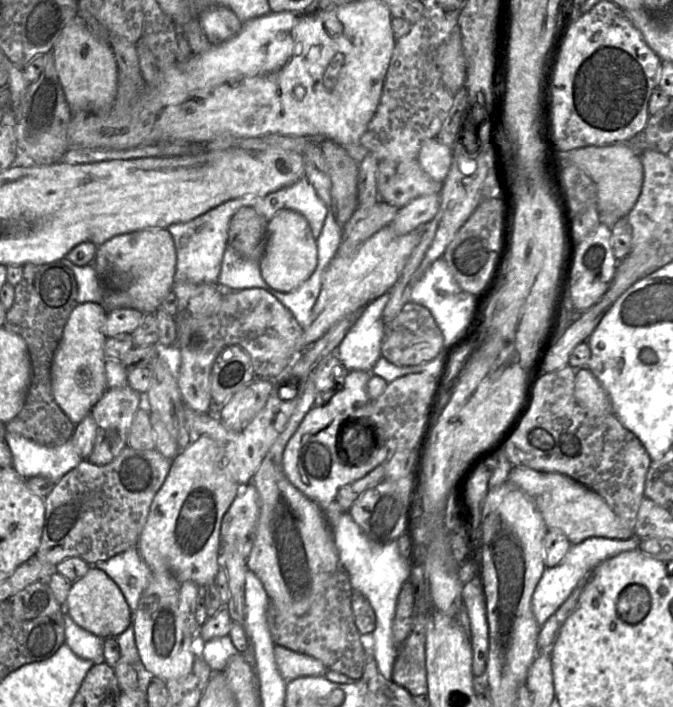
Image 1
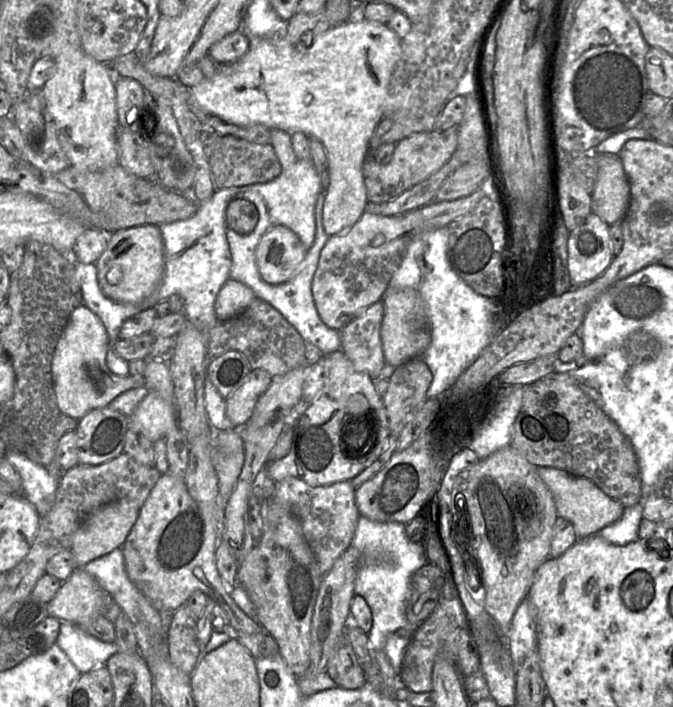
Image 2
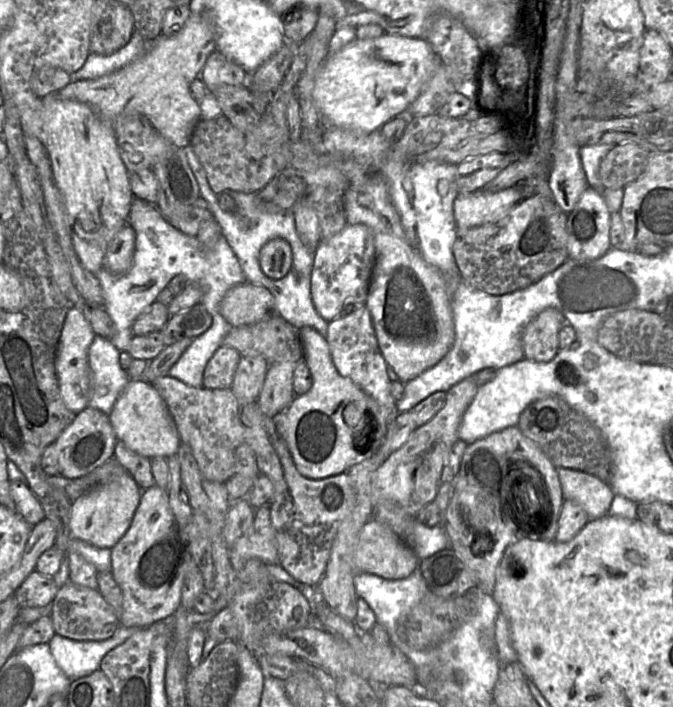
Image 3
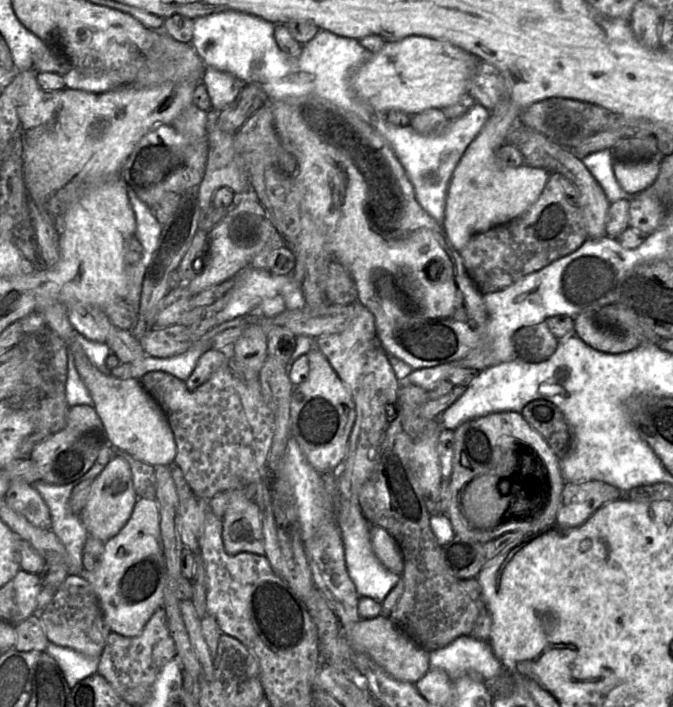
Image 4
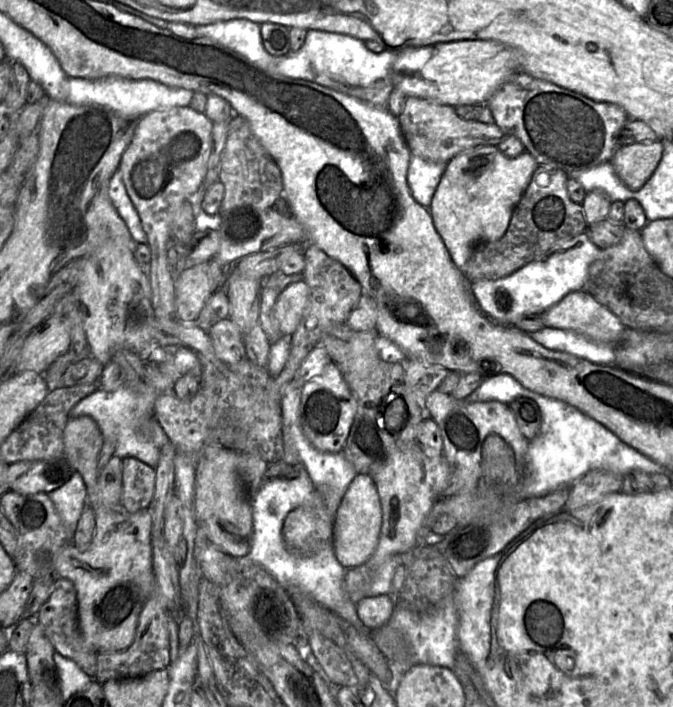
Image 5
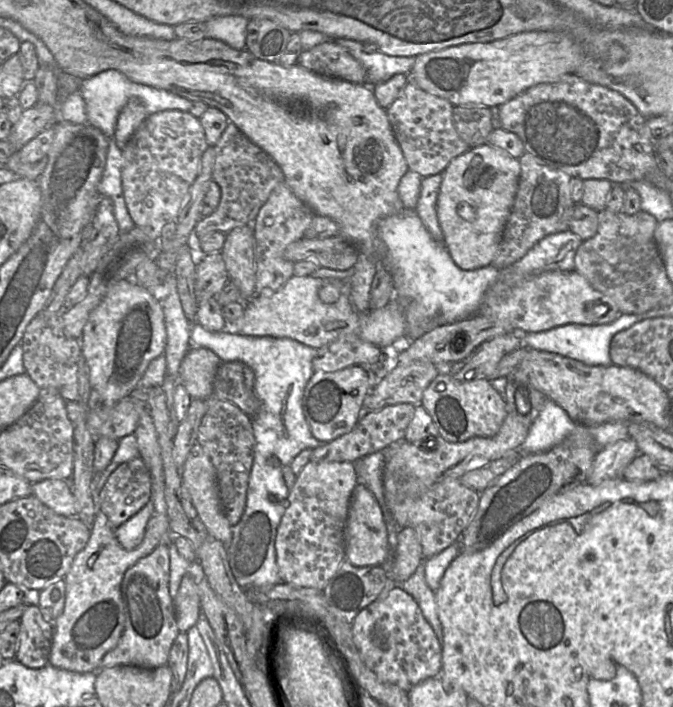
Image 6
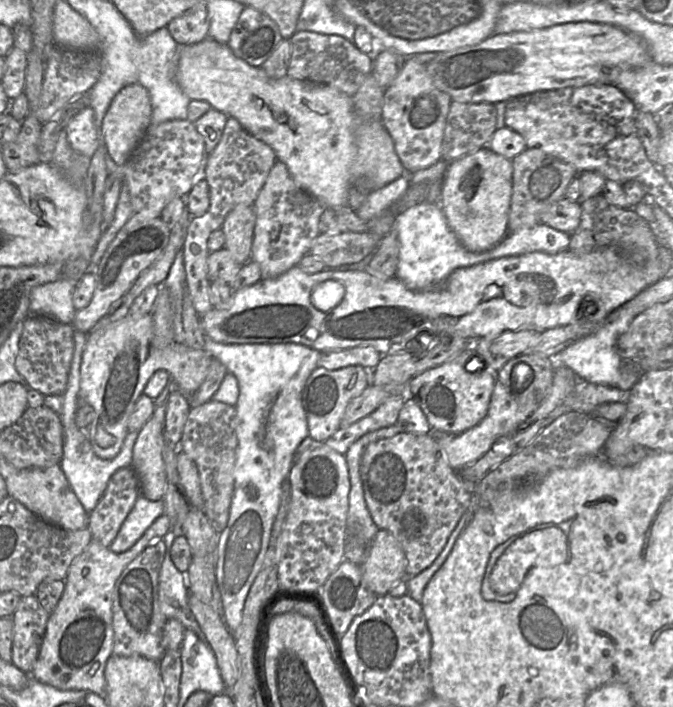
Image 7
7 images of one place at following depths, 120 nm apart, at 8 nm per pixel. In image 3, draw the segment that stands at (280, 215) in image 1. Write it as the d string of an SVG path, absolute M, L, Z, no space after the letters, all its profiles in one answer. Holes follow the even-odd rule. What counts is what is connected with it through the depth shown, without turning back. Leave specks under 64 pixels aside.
M273 238L260 250L259 262L265 275L272 279L284 278L293 267L293 252L283 238Z

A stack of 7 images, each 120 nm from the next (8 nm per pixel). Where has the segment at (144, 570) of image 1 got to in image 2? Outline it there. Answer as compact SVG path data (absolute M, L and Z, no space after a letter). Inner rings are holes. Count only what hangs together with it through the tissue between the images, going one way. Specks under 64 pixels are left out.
M122 547L88 562L84 565L83 569L96 579L100 586L110 595L112 600L120 607L121 611L130 619L139 653L145 659L147 666L151 667L153 658L155 660L160 660L161 658L166 659L168 632L162 625L161 614L129 579L125 569Z

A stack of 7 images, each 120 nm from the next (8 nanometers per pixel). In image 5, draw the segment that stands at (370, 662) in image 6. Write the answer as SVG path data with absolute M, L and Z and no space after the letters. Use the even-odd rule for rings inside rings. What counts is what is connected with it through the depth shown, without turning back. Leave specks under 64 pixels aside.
M369 596L357 603L357 616L370 632L389 623L395 610L395 596Z

